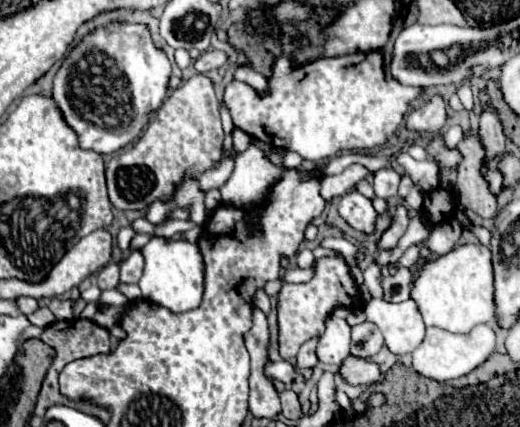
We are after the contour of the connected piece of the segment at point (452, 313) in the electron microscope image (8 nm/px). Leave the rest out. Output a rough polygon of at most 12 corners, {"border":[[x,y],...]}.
{"border":[[489,247],[425,261],[411,299],[427,327],[493,321]]}

